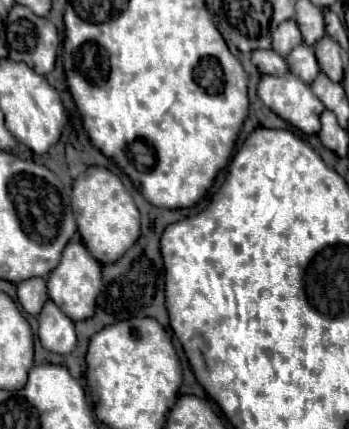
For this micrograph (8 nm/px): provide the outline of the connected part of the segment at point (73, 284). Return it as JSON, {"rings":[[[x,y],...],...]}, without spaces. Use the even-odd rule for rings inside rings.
{"rings":[[[69,243],[63,251],[61,263],[51,271],[47,277],[47,289],[49,289],[49,299],[67,313],[73,321],[85,321],[95,315],[95,299],[101,291],[101,265],[87,253],[83,243]]]}

